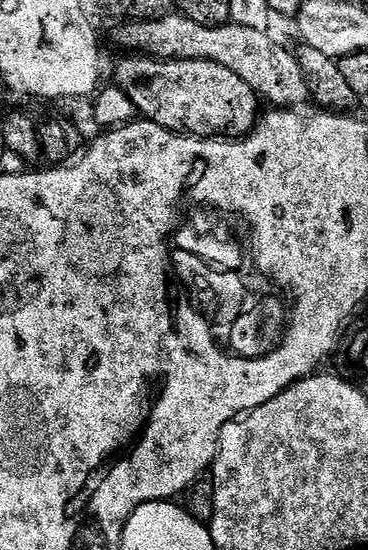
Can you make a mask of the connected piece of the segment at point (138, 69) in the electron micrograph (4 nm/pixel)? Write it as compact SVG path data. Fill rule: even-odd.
M130 54L118 64L117 87L126 92L136 108L154 124L179 134L203 138L229 134L241 138L254 131L259 119L260 96L240 74L216 61L155 60Z

